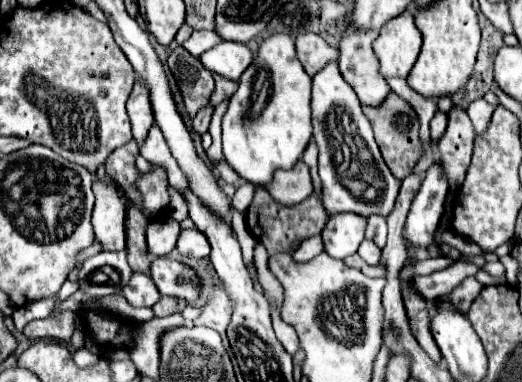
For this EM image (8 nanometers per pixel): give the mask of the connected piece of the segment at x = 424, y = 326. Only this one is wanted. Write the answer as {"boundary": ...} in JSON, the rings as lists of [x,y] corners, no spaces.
{"boundary":[[[402,280],[400,284],[402,284],[404,306],[406,306],[406,314],[408,314],[408,322],[414,338],[434,362],[440,362],[442,356],[430,332],[430,310],[426,300],[418,292],[412,292],[412,280]]]}

